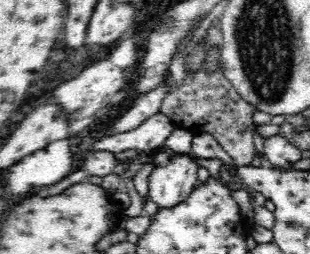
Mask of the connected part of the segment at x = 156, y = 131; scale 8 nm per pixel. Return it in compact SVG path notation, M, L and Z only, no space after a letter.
M158 112L131 131L108 134L97 141L92 150L97 149L114 153L129 149L135 149L136 151L157 150L160 146L163 146L165 139L173 129L174 124L170 121L170 118Z

